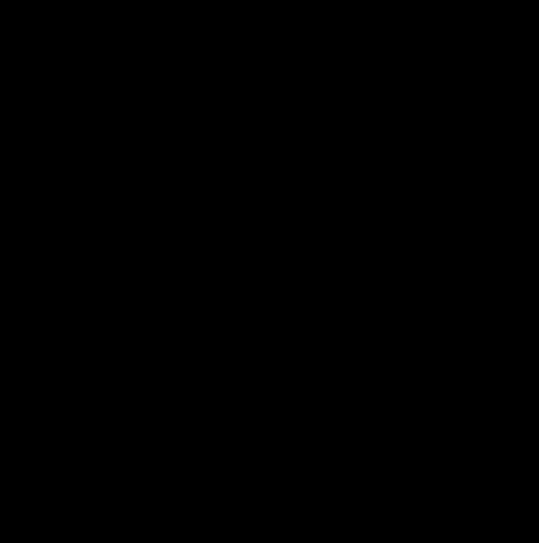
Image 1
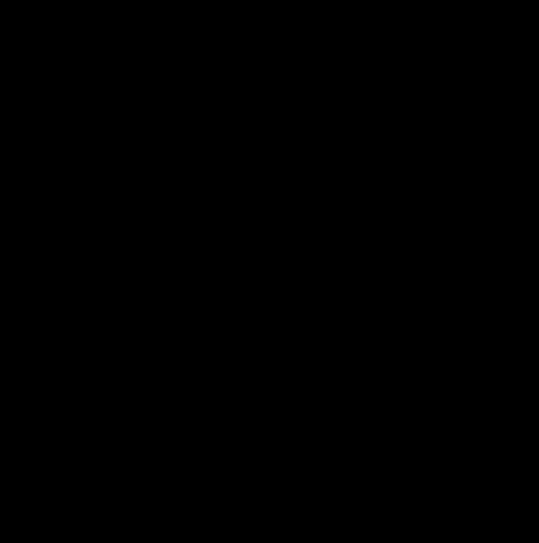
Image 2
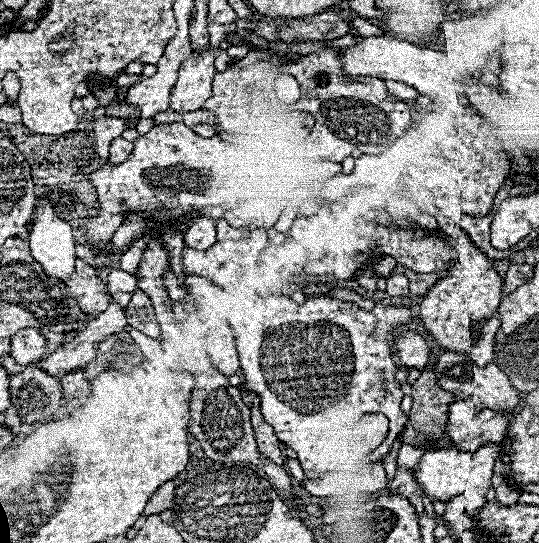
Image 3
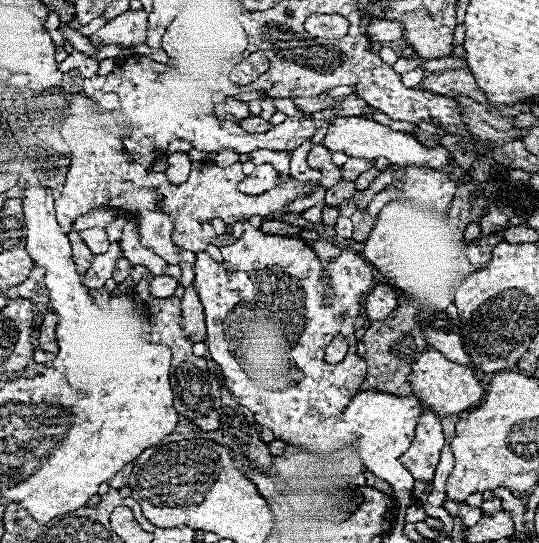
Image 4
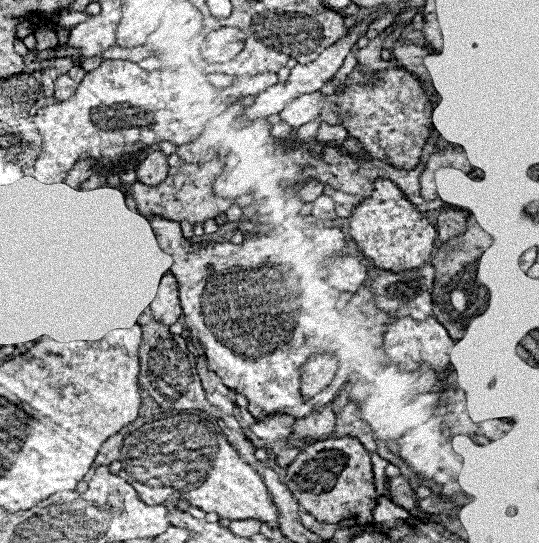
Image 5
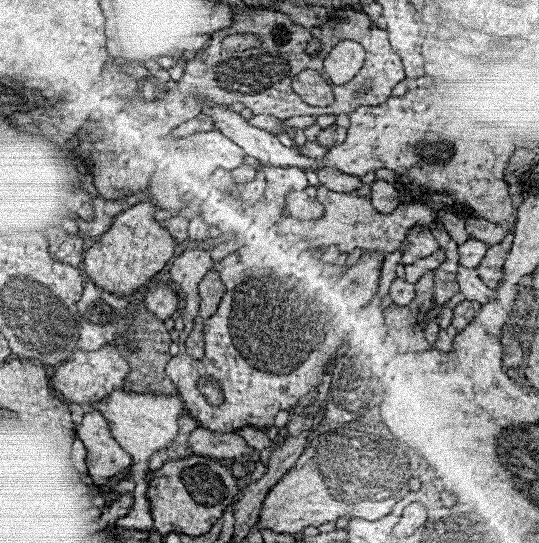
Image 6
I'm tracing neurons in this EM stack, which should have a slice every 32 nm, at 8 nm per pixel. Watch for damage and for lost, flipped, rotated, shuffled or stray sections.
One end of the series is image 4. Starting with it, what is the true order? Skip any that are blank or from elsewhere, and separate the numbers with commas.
4, 6, 5, 3

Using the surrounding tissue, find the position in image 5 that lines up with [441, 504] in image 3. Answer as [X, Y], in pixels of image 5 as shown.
[393, 440]

